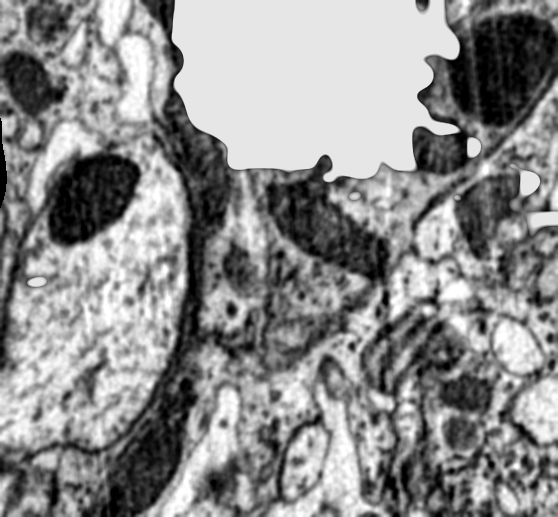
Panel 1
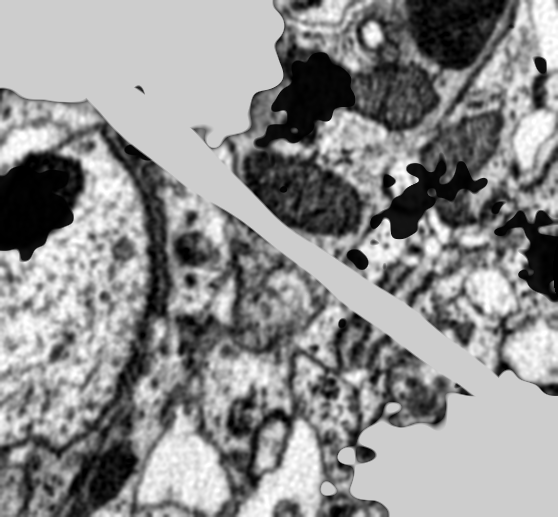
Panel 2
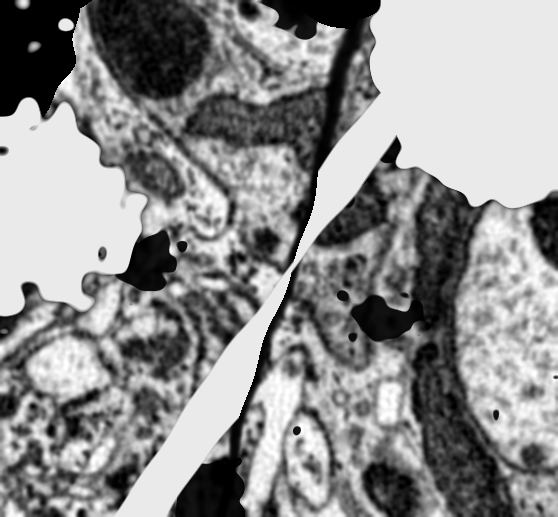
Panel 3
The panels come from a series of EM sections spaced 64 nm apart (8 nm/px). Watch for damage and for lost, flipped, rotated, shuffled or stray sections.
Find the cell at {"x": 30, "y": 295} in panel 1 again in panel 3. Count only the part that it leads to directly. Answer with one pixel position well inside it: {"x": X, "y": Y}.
{"x": 545, "y": 346}

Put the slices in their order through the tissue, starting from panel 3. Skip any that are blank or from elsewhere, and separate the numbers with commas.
3, 1, 2

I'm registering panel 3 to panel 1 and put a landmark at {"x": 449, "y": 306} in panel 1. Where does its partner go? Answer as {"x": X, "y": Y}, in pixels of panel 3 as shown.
{"x": 173, "y": 277}

